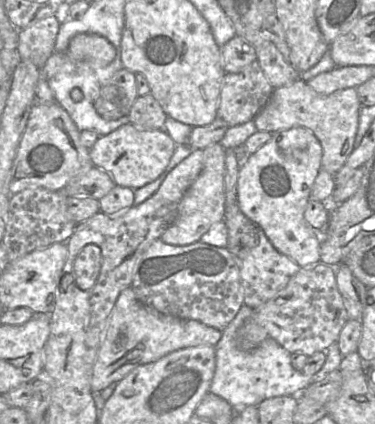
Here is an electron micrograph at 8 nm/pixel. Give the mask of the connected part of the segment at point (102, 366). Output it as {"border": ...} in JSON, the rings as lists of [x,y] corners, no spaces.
{"border":[[[131,287],[119,294],[110,316],[103,341],[93,365],[91,390],[98,393],[118,383],[136,367],[159,360],[165,355],[186,347],[215,346],[221,331],[198,321],[165,315],[139,302]]]}

